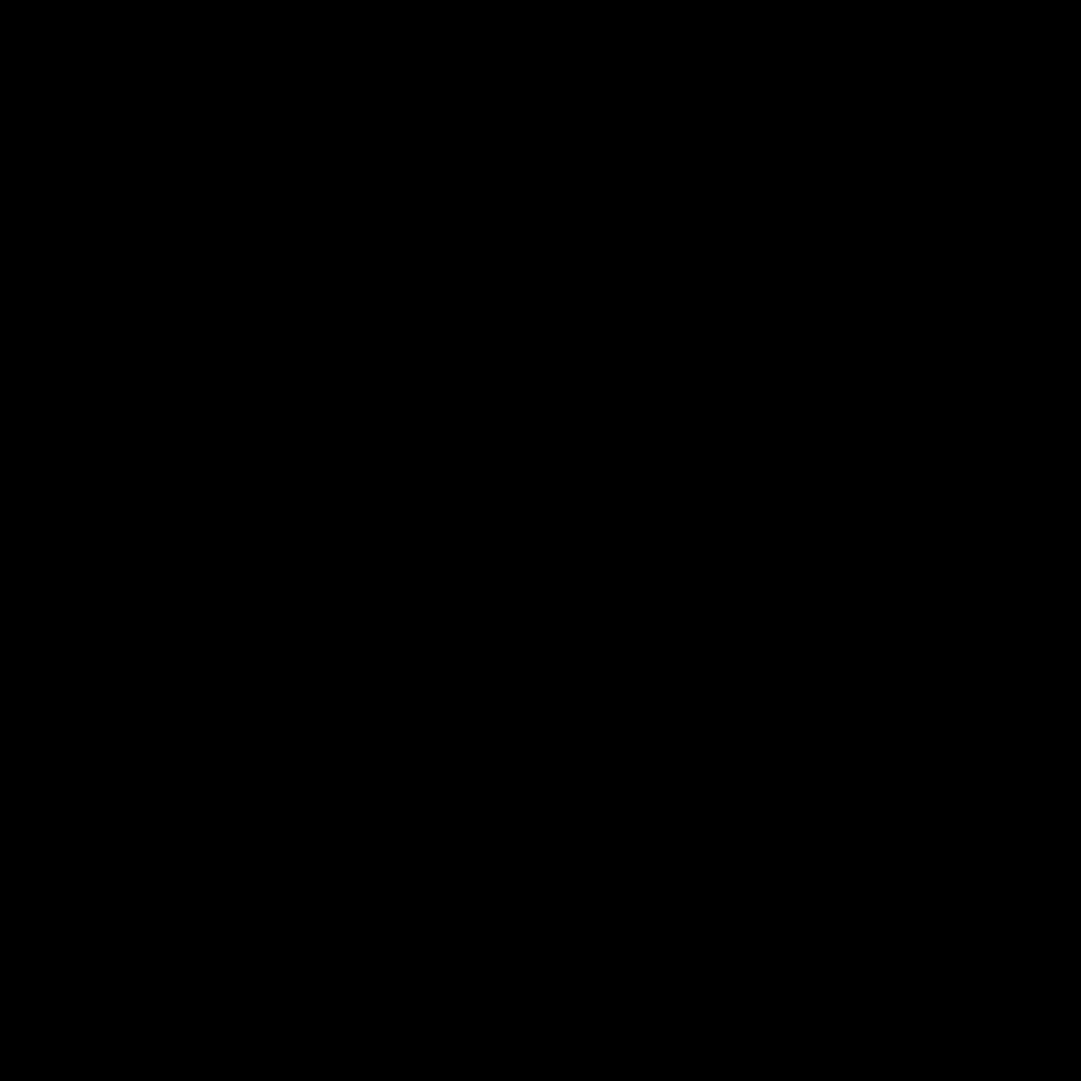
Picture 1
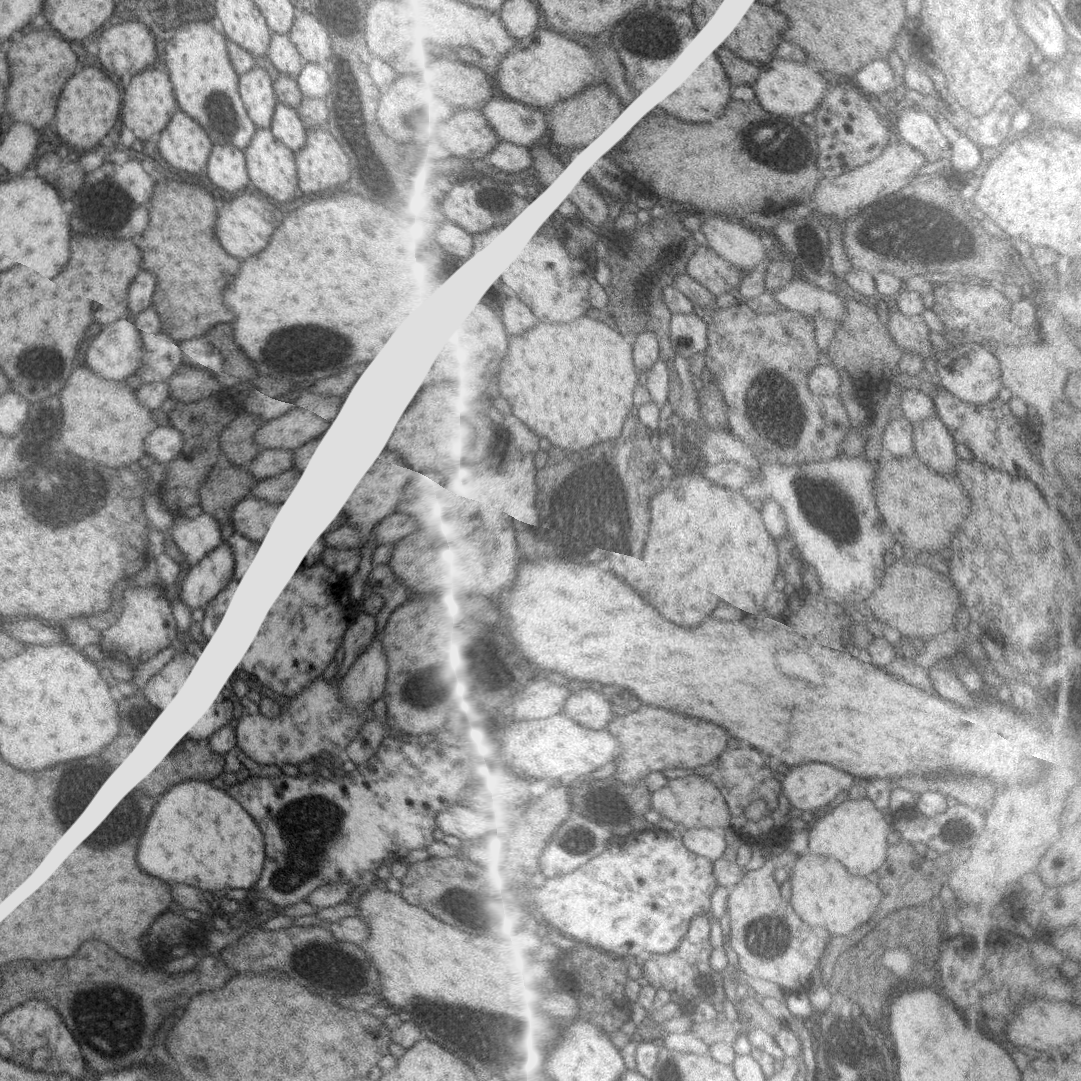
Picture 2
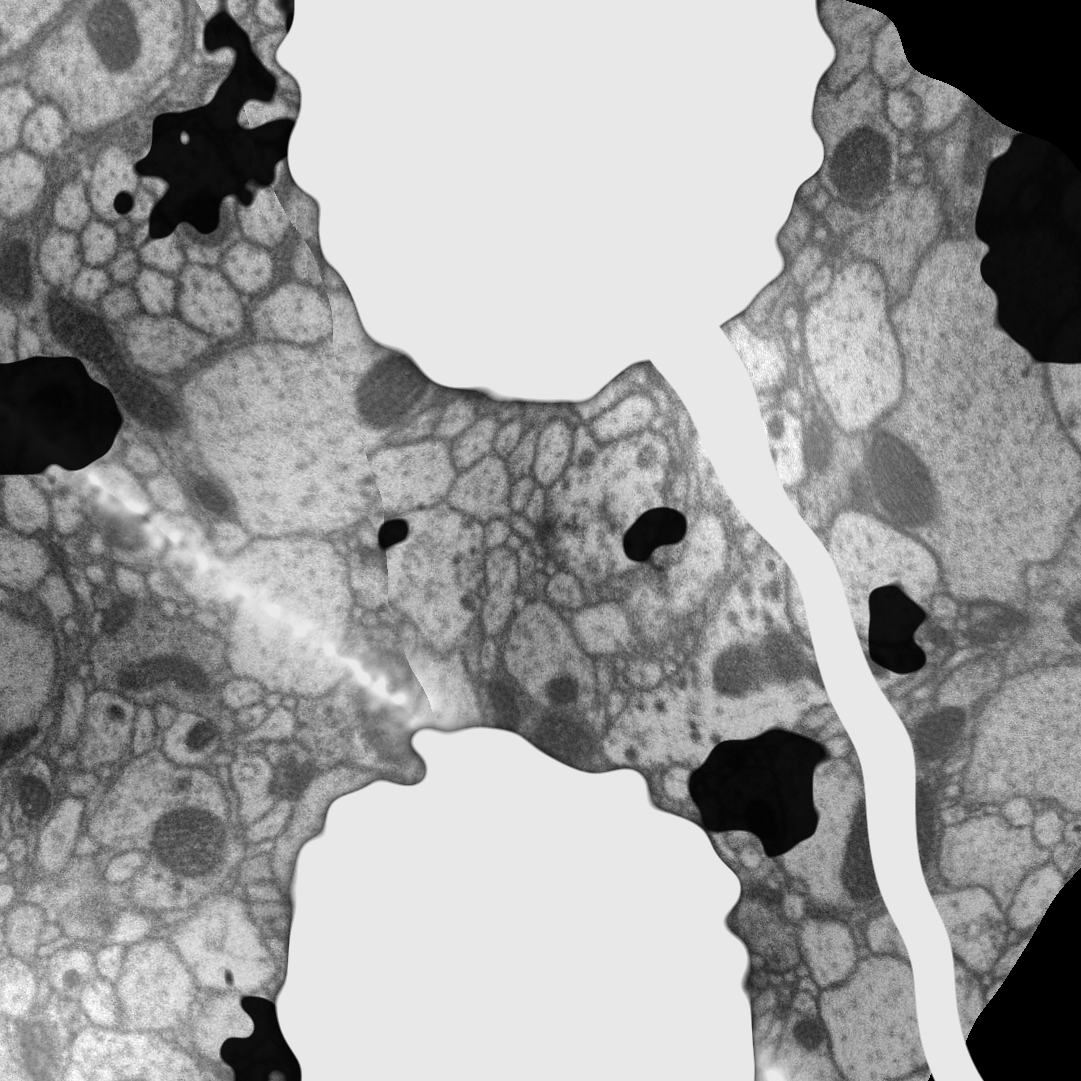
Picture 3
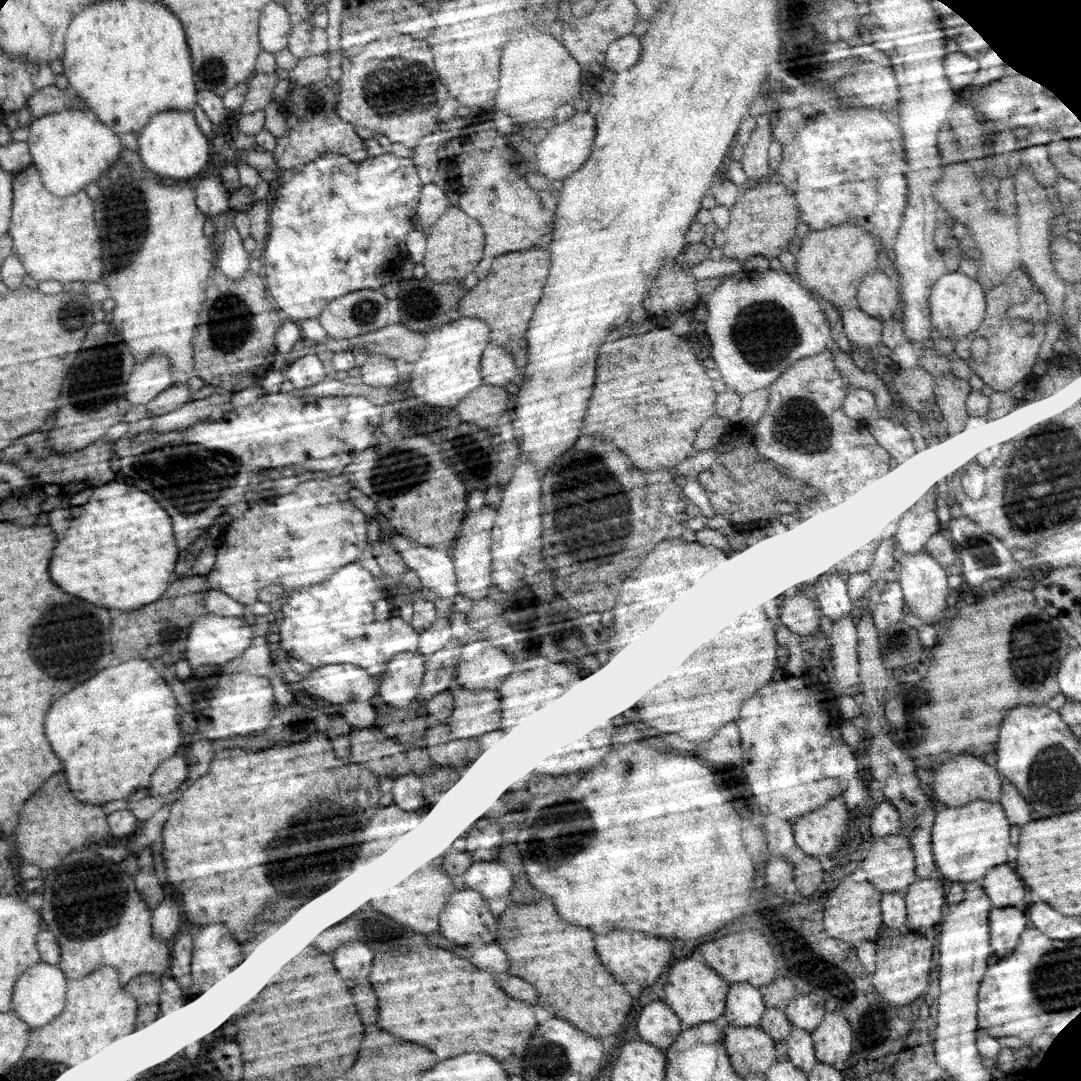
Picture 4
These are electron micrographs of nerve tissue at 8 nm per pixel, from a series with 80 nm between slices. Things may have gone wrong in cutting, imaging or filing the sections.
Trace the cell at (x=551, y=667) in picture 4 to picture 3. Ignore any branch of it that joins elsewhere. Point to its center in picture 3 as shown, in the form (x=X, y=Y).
(x=400, y=477)

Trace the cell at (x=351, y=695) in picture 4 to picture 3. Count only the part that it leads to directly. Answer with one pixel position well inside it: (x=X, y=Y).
(x=635, y=411)

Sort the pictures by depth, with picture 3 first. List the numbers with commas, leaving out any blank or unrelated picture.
3, 2, 4

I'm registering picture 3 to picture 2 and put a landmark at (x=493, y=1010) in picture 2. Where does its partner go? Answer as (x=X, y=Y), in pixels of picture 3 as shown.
(x=844, y=875)

